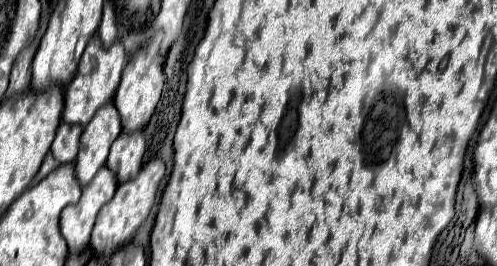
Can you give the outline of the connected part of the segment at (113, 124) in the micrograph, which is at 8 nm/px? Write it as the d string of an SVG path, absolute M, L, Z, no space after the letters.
M113 103L97 109L95 117L83 129L79 153L75 159L75 173L81 185L87 185L95 173L105 165L109 147L121 133L121 119Z

